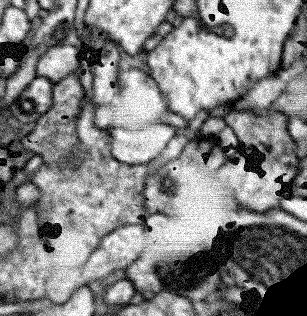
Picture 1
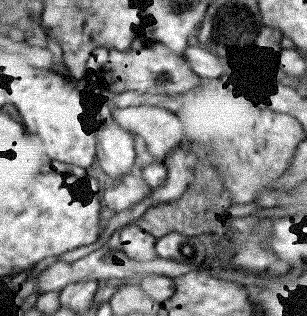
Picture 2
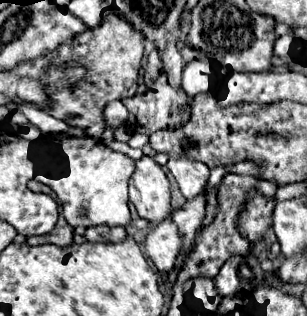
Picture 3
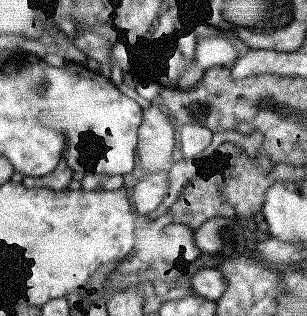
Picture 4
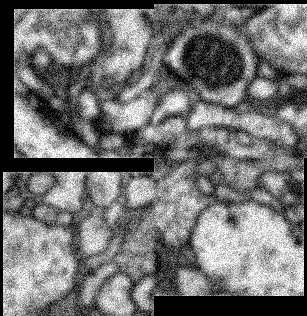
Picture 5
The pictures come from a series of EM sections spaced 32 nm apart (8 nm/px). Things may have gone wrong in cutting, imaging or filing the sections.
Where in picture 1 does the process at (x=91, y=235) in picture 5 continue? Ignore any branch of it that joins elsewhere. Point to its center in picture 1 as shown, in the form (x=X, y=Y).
(x=104, y=90)

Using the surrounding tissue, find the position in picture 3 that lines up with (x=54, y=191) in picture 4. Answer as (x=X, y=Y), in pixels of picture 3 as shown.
(x=61, y=247)

